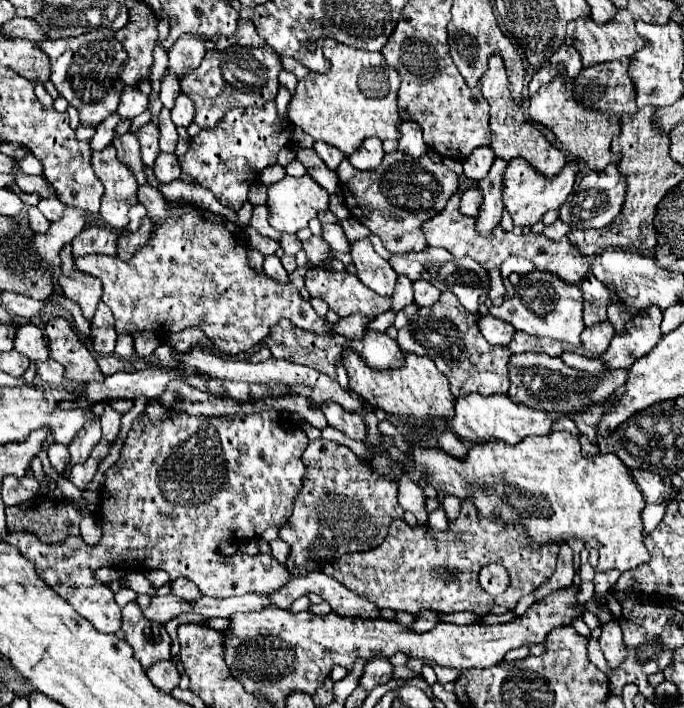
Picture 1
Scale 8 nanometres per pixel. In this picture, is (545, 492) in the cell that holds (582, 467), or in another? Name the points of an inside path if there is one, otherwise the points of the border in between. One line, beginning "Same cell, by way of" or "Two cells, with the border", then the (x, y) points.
Same cell, by way of (562, 477)

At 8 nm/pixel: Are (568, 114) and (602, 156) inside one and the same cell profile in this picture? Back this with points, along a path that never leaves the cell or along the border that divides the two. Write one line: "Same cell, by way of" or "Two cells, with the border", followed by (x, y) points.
Same cell, by way of (584, 133)

